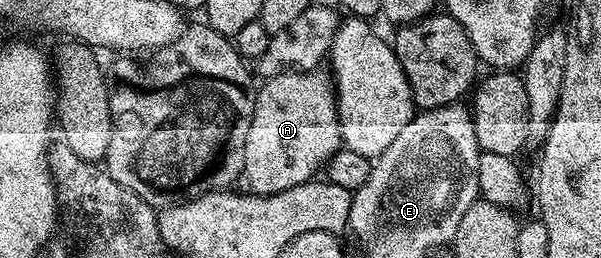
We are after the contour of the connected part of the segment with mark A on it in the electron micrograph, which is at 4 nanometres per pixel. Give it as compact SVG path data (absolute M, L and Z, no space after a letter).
M287 69L280 72L278 75L271 75L265 80L266 84L257 88L257 95L255 97L254 116L252 117L252 129L248 129L248 145L244 149L244 169L242 174L244 176L244 183L247 183L249 190L256 195L275 195L286 189L292 189L301 183L311 182L315 178L314 175L323 170L326 164L330 162L337 151L343 150L344 144L342 141L342 134L340 133L340 125L338 124L338 101L334 84L331 76L325 70L293 70Z

